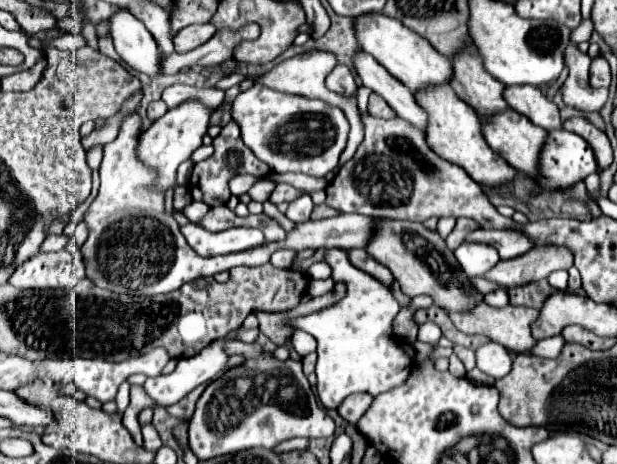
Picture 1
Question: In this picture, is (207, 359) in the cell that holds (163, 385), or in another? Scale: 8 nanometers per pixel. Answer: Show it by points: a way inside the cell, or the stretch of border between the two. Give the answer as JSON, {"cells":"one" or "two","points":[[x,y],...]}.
{"cells":"one","points":[[185,377]]}

